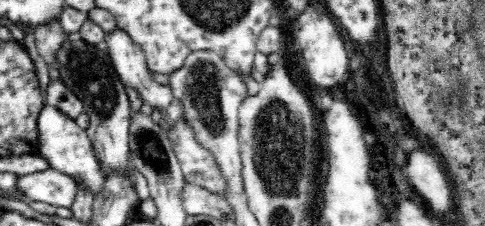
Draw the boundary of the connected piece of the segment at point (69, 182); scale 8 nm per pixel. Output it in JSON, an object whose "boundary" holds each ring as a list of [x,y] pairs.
{"boundary":[[[48,168],[20,176],[16,180],[16,188],[24,193],[27,202],[46,202],[58,208],[71,209],[78,184],[71,176]]]}

